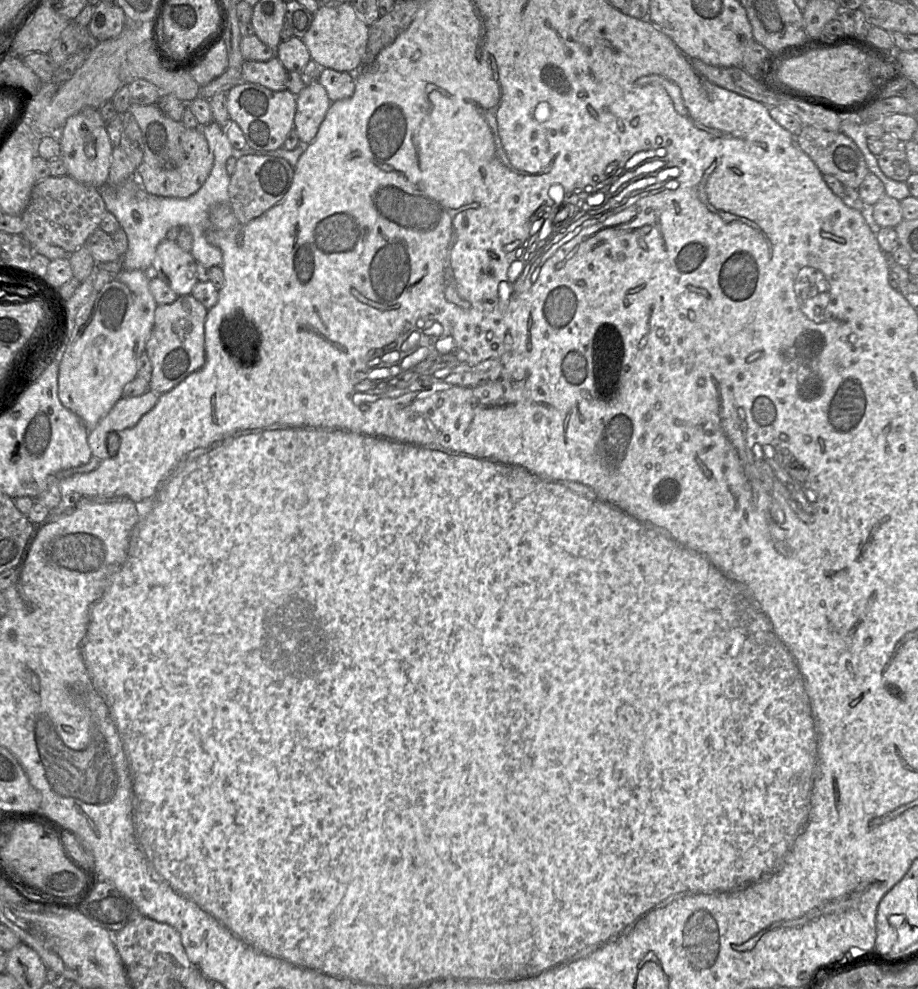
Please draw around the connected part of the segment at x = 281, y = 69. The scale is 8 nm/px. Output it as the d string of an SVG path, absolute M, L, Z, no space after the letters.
M276 56L265 62L244 60L241 75L245 82L261 84L273 91L287 90L287 70Z

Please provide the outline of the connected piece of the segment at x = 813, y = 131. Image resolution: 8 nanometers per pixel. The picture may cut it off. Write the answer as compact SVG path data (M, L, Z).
M803 126L796 137L800 148L813 160L821 173L830 174L843 183L845 187L858 189L870 172L865 157L856 143L844 133Z

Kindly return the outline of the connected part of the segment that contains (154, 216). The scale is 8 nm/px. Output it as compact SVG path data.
M217 122L202 125L201 129L213 153L213 167L202 187L188 198L179 199L149 194L137 176L119 187L110 187L107 183L98 187L107 211L117 218L128 238L128 250L123 256L123 270L149 272L157 246L165 239L167 231L174 226L186 227L192 233L193 244L190 253L197 262L208 268L222 265L222 251L209 243L205 232L212 228L209 219L211 207L218 203L229 203L230 176L226 170L226 162L231 157L233 147L224 129Z

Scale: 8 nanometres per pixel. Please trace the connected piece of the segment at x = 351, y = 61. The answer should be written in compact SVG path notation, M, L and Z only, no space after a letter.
M331 1L320 5L308 31L300 39L308 48L311 59L318 64L340 72L356 73L365 66L368 36L369 26L357 16L352 3Z

